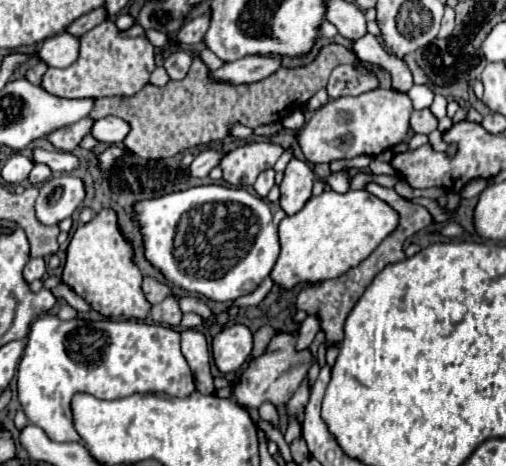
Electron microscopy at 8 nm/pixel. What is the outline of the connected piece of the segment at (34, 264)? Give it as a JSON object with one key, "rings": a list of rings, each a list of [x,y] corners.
{"rings":[[[30,259],[24,267],[24,279],[26,283],[32,283],[34,279],[42,279],[46,275],[46,263],[44,259]]]}

